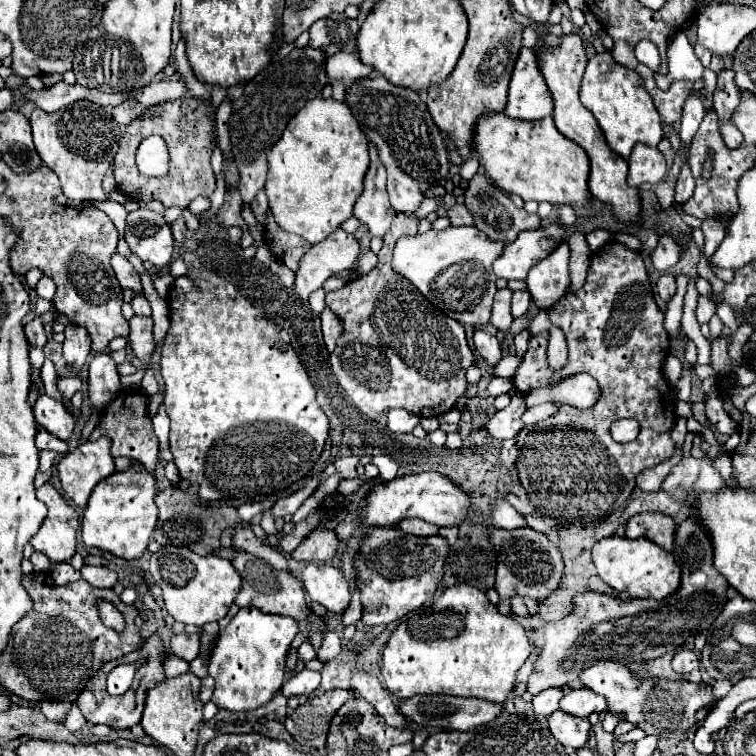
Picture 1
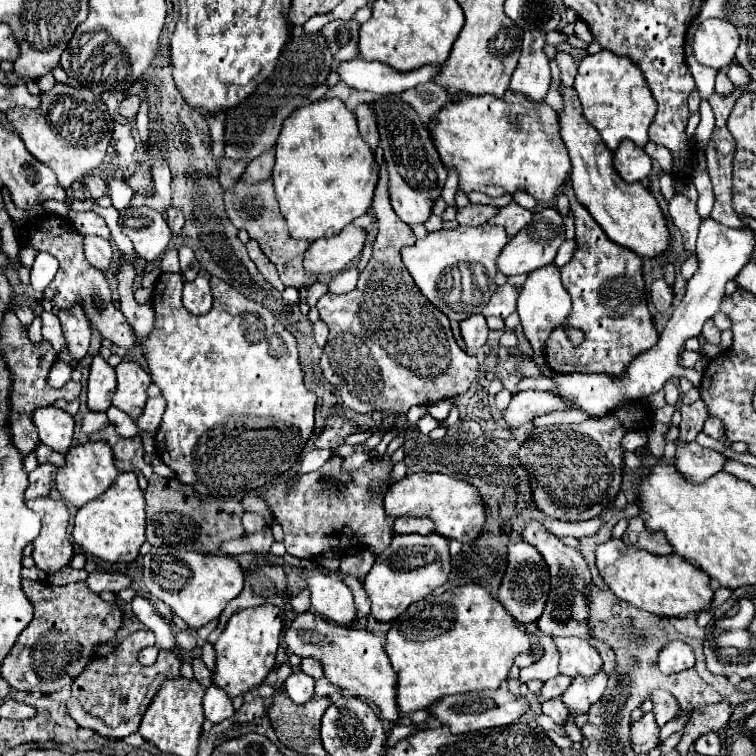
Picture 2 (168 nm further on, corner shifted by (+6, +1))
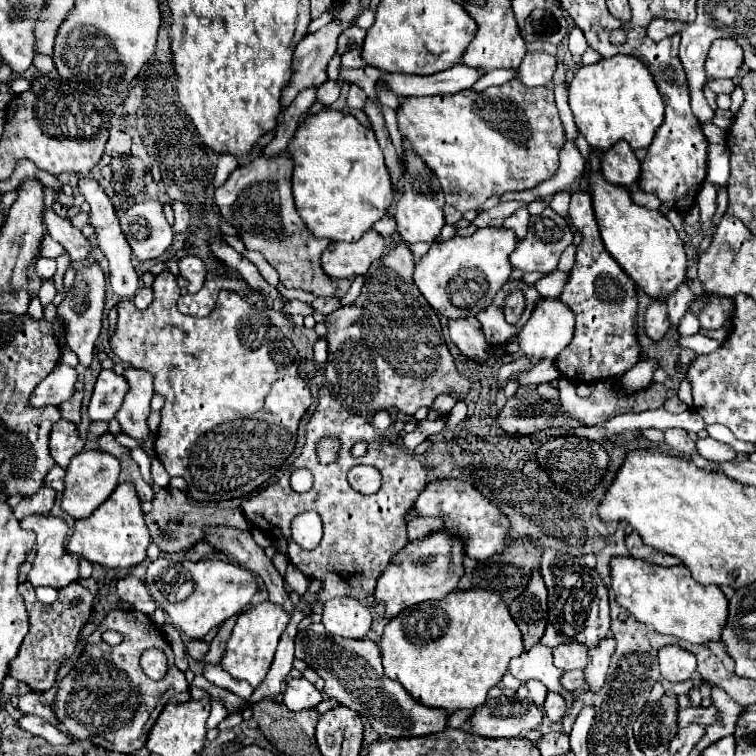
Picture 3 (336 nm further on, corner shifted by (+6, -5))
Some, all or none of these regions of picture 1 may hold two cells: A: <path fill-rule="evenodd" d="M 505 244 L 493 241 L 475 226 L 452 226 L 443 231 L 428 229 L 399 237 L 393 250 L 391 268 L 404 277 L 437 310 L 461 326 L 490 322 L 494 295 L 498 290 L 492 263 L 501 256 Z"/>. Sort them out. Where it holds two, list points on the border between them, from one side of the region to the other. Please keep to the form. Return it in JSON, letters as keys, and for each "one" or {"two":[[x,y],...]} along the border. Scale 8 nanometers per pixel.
{"A":"one"}

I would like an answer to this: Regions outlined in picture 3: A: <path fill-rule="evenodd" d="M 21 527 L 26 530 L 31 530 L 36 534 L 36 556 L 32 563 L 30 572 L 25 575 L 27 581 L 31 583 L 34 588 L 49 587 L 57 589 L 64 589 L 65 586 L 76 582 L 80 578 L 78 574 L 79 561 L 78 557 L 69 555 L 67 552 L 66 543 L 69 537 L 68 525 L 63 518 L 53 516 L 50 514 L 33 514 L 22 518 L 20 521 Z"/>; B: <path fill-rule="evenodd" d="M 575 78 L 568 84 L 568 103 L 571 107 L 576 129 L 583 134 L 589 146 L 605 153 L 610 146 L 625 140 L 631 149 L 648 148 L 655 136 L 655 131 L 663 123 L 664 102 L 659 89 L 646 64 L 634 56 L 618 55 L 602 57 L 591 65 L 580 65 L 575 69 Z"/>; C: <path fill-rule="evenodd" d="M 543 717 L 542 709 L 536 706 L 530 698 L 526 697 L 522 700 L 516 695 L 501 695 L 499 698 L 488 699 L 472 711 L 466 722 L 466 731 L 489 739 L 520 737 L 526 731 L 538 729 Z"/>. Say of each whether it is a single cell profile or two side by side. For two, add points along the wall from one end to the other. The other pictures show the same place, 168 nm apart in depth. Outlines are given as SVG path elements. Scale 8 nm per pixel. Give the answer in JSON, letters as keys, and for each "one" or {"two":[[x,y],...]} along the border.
{"A":"one","B":"one","C":"one"}

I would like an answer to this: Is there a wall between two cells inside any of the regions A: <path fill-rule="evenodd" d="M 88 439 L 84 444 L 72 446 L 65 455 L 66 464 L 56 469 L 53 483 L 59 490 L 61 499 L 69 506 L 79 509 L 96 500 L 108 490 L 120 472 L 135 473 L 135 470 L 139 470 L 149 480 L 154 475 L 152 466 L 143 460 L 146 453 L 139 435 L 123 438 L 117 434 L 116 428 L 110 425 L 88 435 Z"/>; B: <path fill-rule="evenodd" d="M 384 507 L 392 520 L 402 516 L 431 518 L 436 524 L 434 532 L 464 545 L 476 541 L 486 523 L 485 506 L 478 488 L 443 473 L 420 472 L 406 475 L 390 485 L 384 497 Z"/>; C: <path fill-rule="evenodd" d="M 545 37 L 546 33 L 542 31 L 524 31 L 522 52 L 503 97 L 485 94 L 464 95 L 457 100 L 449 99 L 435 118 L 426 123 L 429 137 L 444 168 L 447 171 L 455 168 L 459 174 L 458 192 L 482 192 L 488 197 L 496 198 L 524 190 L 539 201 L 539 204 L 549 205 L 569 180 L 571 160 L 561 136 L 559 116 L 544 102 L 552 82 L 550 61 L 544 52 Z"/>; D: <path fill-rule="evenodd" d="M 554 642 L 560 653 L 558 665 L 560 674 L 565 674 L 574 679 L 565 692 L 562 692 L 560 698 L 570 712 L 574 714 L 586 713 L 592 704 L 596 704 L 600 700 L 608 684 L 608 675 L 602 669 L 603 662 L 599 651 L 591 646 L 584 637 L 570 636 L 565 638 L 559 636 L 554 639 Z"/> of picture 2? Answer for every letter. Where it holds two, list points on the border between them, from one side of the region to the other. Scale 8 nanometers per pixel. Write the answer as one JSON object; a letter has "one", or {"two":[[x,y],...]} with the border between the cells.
{"A":{"two":[[89,441],[103,440],[110,447],[119,473]]},"B":"one","C":{"two":[[508,89],[520,91],[531,99],[543,101]]},"D":{"two":[[601,669],[599,668],[587,676],[579,674],[574,679]]}}

